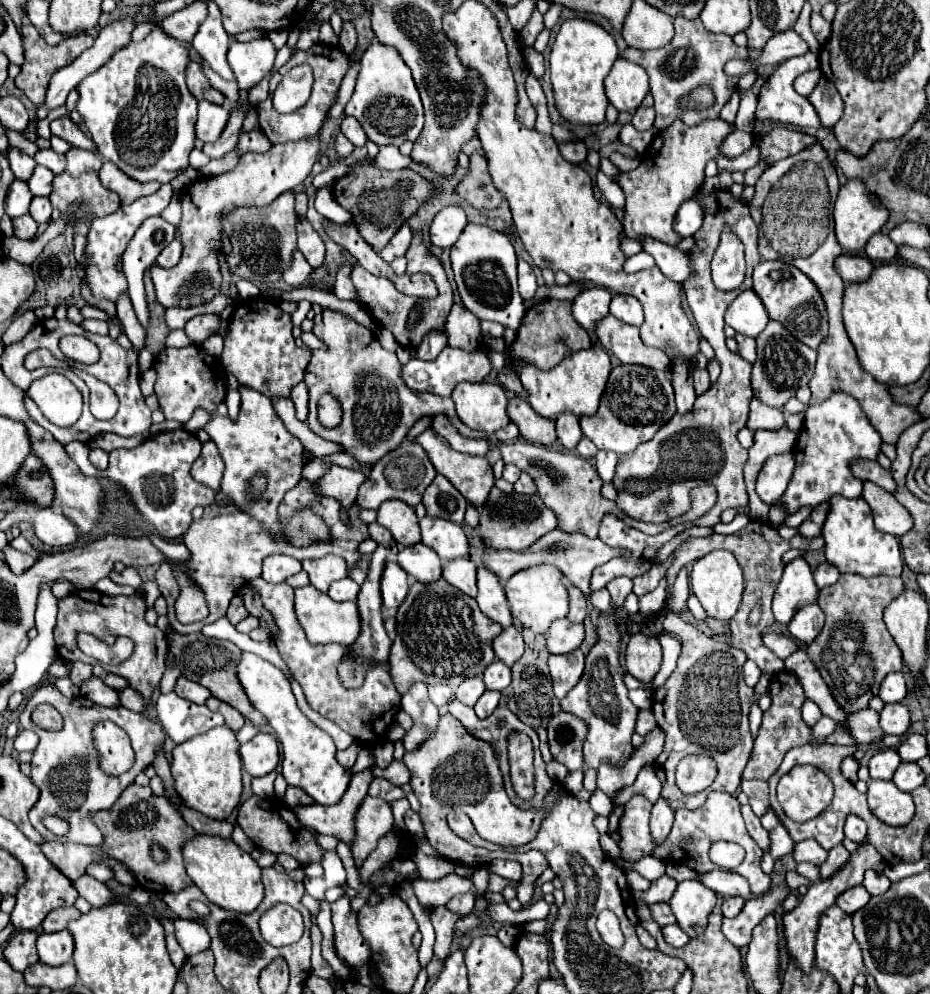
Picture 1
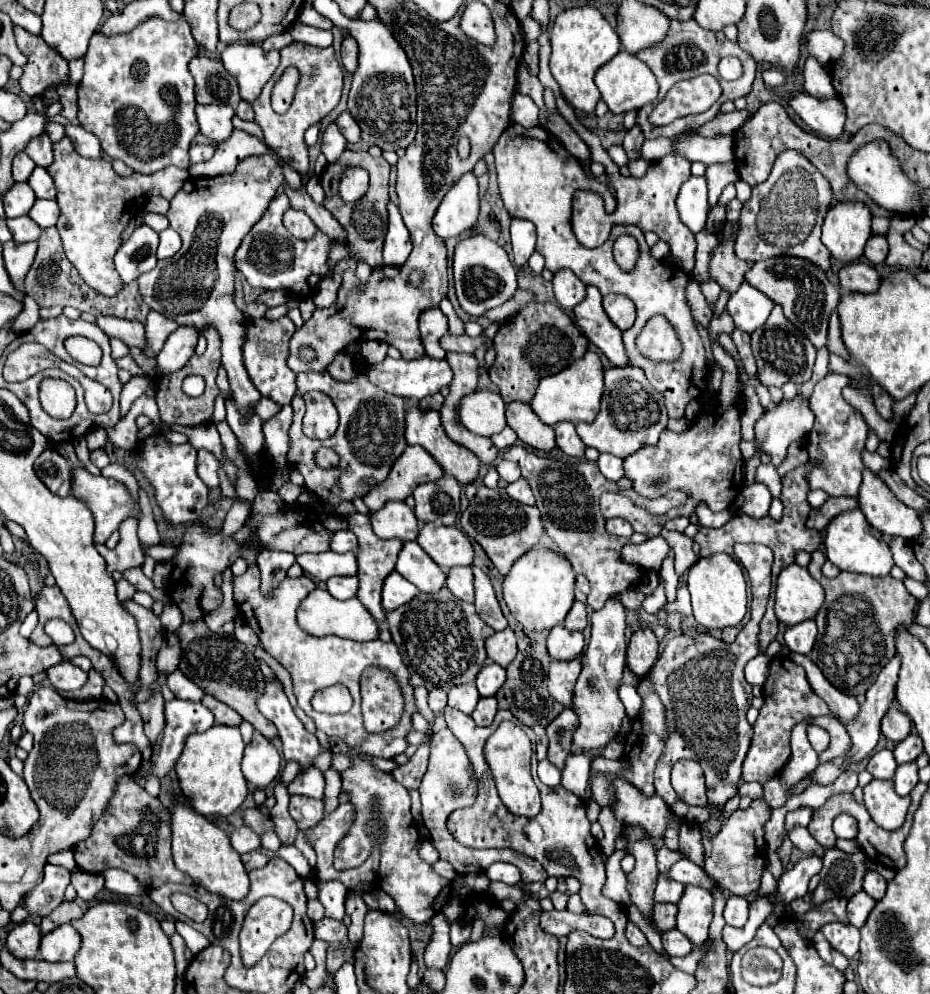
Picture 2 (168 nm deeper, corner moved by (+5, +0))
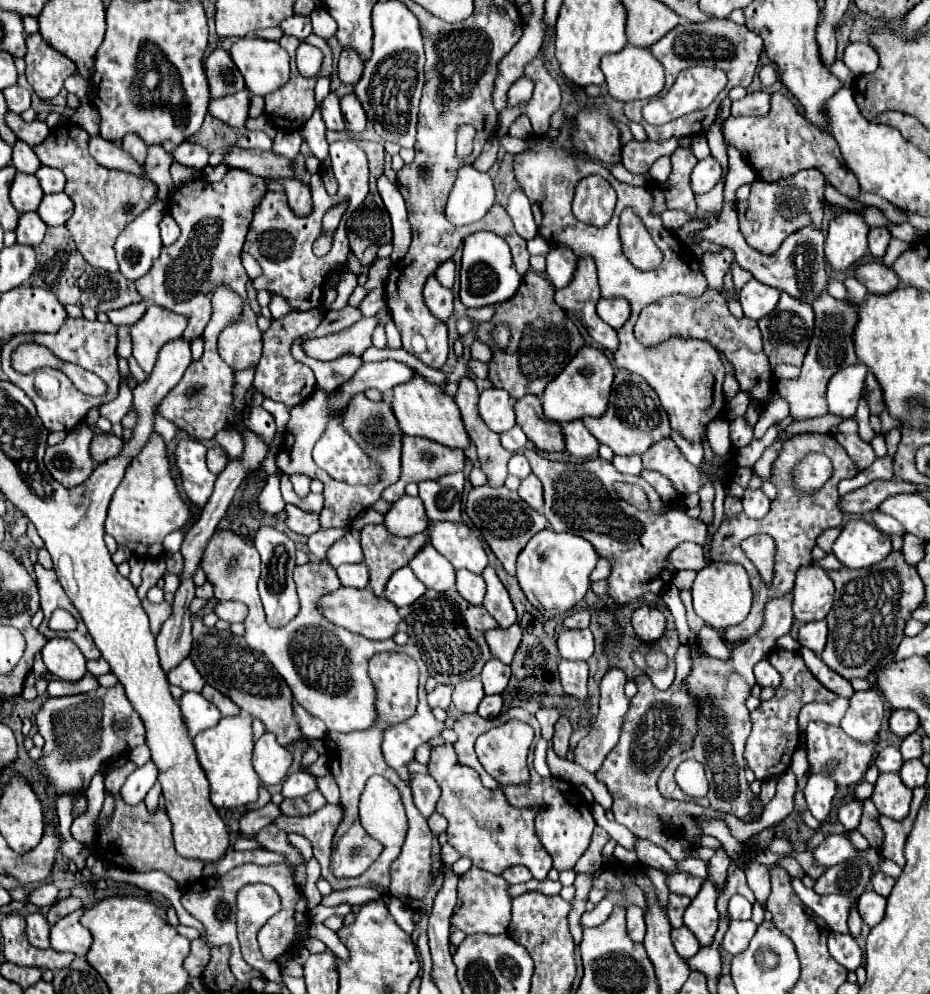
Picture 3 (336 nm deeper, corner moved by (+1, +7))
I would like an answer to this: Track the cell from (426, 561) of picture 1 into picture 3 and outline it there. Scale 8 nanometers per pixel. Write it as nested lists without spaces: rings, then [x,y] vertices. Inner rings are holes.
[[[427,544],[423,552],[419,552],[415,560],[411,560],[409,566],[415,576],[435,592],[447,592],[455,588],[455,568],[449,560],[439,556],[439,552],[435,552],[431,544]]]

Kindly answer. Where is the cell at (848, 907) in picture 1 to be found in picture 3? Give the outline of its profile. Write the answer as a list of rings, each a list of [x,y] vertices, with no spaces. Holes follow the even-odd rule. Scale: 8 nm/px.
[[[865,890],[859,896],[857,910],[859,910],[863,922],[873,928],[873,926],[877,926],[883,920],[883,916],[885,916],[885,904],[887,904],[887,900],[883,896],[879,896],[873,890]]]

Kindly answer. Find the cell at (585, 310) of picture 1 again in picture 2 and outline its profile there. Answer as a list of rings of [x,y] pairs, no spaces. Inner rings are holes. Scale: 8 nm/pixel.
[[[557,271],[553,277],[555,299],[565,311],[575,309],[575,305],[579,305],[585,299],[585,289],[587,287],[571,271]]]

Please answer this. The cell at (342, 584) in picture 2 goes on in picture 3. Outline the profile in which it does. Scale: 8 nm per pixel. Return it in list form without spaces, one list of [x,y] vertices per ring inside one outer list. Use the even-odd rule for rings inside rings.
[[[341,564],[337,568],[339,580],[343,582],[343,586],[353,586],[353,588],[367,588],[369,584],[369,570],[367,566],[361,564]]]

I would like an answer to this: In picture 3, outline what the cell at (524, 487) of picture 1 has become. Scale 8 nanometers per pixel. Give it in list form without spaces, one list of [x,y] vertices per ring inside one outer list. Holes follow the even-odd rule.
[[[529,474],[521,486],[519,486],[519,496],[535,510],[543,508],[543,488],[541,488],[541,480],[537,480],[535,474]]]

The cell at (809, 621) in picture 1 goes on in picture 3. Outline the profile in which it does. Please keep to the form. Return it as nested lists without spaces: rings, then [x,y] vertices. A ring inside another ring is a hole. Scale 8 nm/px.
[[[811,622],[811,624],[803,624],[799,630],[799,644],[813,650],[817,656],[823,652],[827,642],[827,622]]]

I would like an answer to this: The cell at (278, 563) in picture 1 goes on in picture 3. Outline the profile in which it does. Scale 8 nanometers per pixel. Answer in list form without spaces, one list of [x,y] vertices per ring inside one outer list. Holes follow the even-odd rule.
[[[261,526],[253,538],[253,546],[261,554],[261,578],[259,578],[259,594],[263,600],[267,622],[273,628],[289,624],[291,618],[299,612],[299,598],[295,592],[293,582],[293,568],[295,568],[295,542],[285,534],[269,526]]]

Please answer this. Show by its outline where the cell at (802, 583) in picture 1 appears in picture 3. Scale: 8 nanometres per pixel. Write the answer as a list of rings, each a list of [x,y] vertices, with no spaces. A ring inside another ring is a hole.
[[[813,562],[811,566],[799,568],[793,594],[795,618],[807,624],[815,620],[825,620],[833,604],[835,588],[827,572],[817,562]]]

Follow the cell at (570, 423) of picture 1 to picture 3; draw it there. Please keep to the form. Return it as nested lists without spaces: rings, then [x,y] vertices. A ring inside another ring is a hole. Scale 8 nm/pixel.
[[[573,420],[563,424],[563,436],[567,444],[567,452],[577,458],[593,458],[599,450],[599,442],[595,436],[585,428],[581,420]]]

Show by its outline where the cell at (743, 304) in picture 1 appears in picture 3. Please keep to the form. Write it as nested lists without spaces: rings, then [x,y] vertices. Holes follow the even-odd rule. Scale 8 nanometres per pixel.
[[[751,280],[741,288],[739,302],[741,302],[747,318],[761,320],[777,306],[779,296],[781,296],[781,292],[777,288],[761,284],[759,280]]]

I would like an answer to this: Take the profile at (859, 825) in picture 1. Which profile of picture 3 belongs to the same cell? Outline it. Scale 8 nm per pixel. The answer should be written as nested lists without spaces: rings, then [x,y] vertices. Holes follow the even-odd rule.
[[[855,798],[855,800],[849,800],[849,802],[841,804],[841,808],[837,812],[837,818],[847,830],[855,830],[859,820],[861,820],[861,812],[863,812],[863,800]]]

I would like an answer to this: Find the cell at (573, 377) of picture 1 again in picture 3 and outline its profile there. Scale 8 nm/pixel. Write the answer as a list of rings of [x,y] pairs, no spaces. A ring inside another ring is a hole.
[[[583,346],[579,354],[565,366],[565,370],[545,388],[541,396],[545,416],[559,424],[579,420],[585,416],[595,416],[595,418],[603,416],[607,410],[613,376],[615,376],[615,370],[609,358],[603,354],[603,350],[593,346]]]

